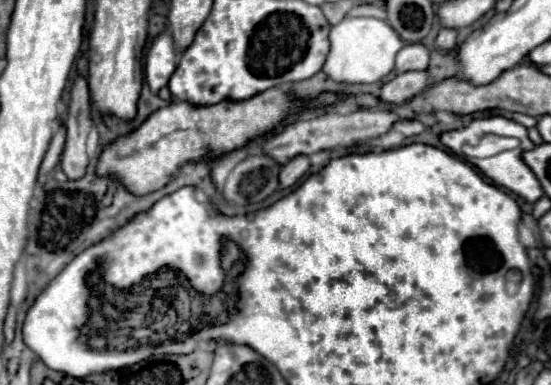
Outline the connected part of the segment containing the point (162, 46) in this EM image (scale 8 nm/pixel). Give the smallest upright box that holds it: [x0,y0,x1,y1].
[144,33,178,93]

